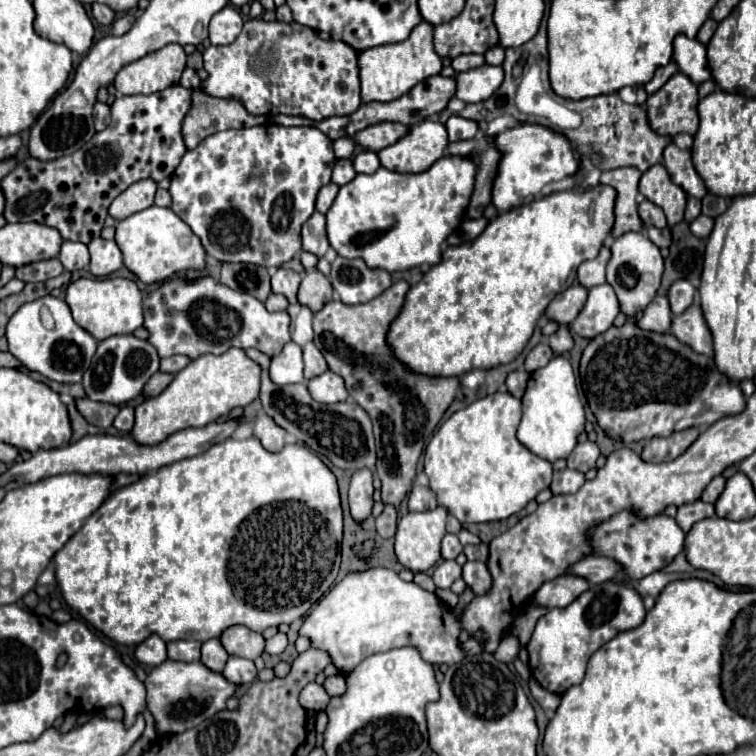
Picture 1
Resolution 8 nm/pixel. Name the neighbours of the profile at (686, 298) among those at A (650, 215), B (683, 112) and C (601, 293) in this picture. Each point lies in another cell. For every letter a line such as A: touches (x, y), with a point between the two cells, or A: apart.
A: apart
B: apart
C: apart

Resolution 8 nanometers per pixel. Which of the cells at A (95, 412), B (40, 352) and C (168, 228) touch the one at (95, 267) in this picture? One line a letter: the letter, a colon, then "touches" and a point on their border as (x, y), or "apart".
A: apart
B: apart
C: touches (120, 251)

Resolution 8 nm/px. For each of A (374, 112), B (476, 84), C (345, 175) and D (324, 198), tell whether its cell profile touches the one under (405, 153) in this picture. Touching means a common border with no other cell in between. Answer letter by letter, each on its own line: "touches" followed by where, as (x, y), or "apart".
A: touches (419, 122)
B: apart
C: apart
D: apart

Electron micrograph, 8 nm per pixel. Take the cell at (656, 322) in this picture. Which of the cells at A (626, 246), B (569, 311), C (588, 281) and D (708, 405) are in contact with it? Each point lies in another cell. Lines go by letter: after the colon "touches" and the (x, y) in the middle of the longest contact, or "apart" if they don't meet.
A: touches (646, 306)
B: apart
C: apart
D: touches (648, 330)

